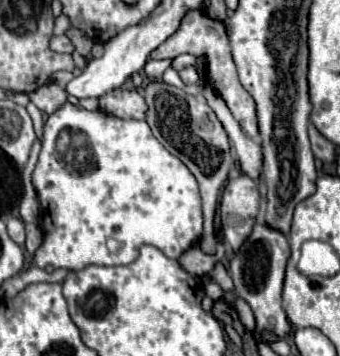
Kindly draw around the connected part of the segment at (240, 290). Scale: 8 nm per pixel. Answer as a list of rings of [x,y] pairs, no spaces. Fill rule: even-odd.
[[[255,224],[249,238],[243,242],[241,250],[231,260],[229,272],[231,272],[235,288],[233,288],[233,294],[225,294],[223,300],[233,302],[235,298],[243,298],[251,306],[251,310],[255,314],[255,322],[257,322],[257,326],[253,330],[255,340],[261,340],[263,332],[273,332],[279,338],[285,338],[287,332],[291,330],[285,310],[281,306],[283,278],[285,278],[285,266],[287,266],[289,256],[291,256],[291,252],[289,252],[287,238],[281,232],[271,230],[265,224]]]

